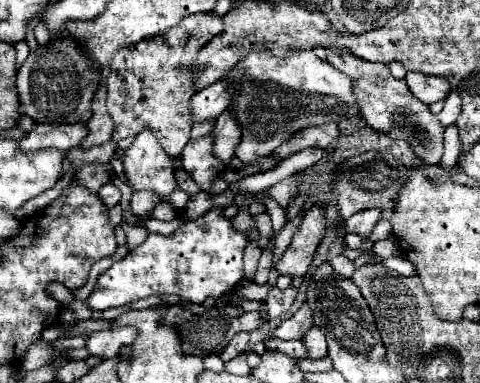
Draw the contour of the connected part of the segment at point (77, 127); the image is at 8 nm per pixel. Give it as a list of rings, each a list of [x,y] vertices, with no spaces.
[[[37,124],[33,132],[29,132],[21,142],[21,150],[45,150],[45,148],[57,148],[61,152],[69,152],[71,148],[79,146],[81,140],[89,134],[85,124],[61,124],[61,126],[49,126],[49,124]]]

